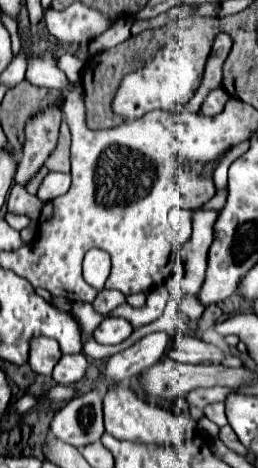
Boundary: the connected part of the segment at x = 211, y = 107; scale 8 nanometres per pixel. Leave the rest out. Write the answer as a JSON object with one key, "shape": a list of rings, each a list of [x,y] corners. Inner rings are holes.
{"shape":[[[218,87],[218,89],[214,89],[214,91],[208,93],[206,103],[202,105],[202,109],[198,113],[206,115],[206,117],[214,117],[214,115],[218,115],[218,113],[224,111],[224,103],[226,101],[228,101],[228,93],[222,87]]]}

